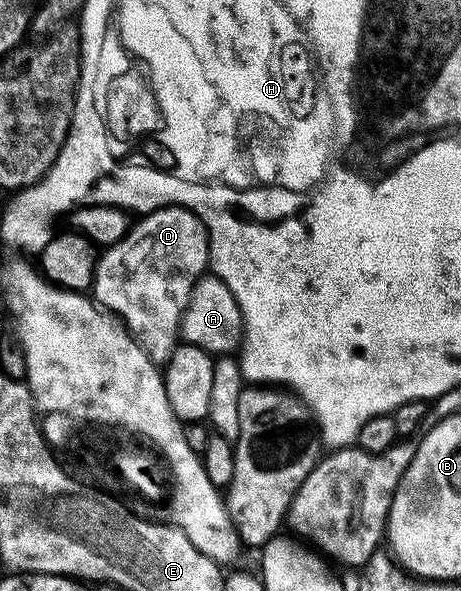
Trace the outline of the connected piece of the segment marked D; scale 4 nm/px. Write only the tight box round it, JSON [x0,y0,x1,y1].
[93,206,211,364]

